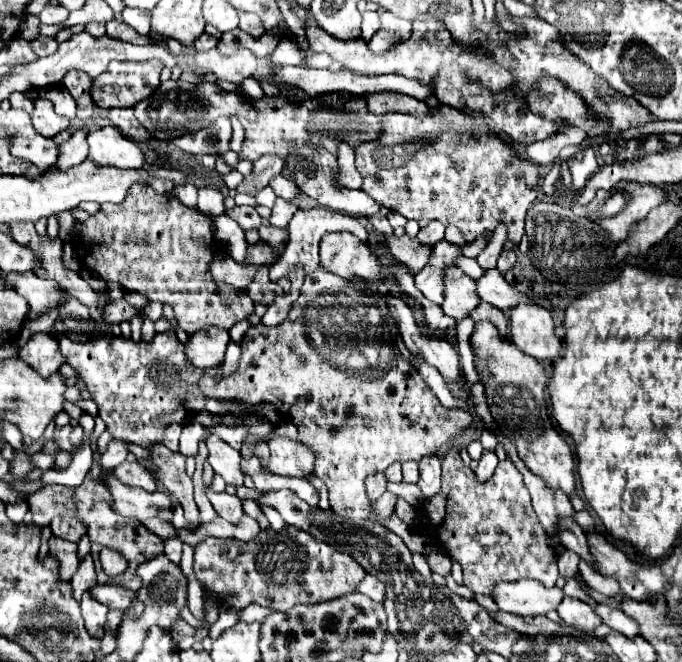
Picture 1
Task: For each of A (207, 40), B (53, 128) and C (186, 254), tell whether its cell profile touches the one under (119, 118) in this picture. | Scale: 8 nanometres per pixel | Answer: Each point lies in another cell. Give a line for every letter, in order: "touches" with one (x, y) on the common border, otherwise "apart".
A: apart
B: apart
C: apart

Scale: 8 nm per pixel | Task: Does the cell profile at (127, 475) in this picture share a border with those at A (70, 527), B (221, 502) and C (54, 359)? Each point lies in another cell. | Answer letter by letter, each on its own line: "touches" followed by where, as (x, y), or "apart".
A: apart
B: apart
C: apart

